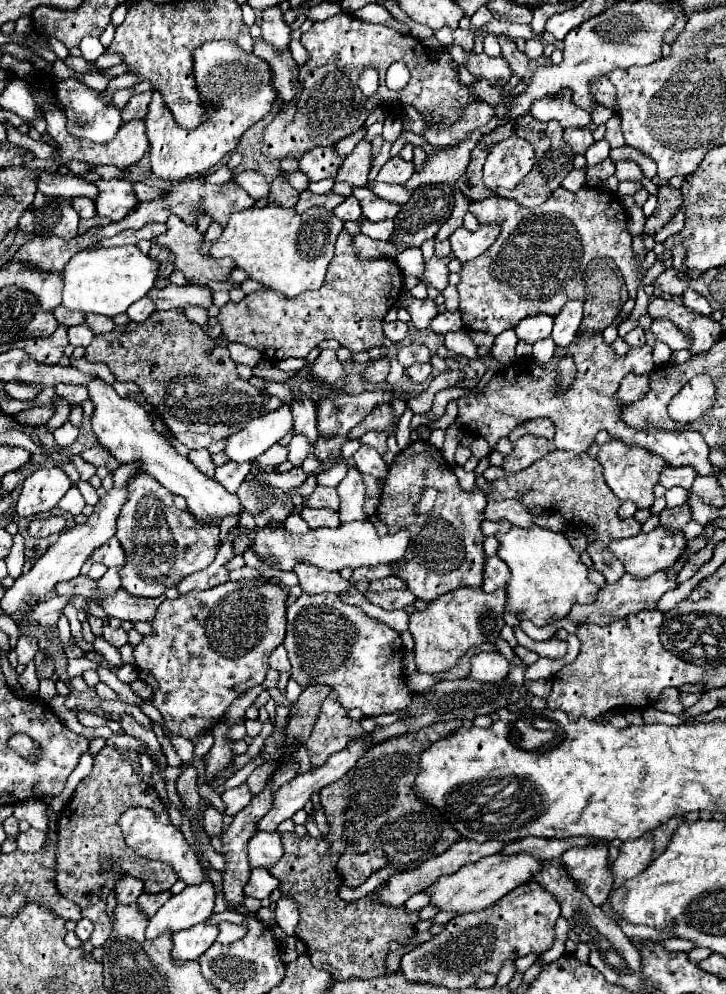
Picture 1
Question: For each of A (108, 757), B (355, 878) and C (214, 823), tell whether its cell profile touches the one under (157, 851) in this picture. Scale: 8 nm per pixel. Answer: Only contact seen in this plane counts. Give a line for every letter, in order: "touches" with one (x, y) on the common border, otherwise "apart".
A: touches (133, 848)
B: apart
C: apart

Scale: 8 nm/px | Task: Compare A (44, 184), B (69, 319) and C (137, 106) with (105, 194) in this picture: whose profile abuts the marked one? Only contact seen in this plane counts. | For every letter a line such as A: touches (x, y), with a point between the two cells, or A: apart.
A: touches (98, 190)
B: apart
C: apart

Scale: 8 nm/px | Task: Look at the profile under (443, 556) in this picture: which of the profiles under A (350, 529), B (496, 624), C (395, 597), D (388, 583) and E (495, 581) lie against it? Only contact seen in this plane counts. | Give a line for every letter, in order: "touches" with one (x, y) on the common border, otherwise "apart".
A: touches (407, 544)
B: touches (453, 591)
C: touches (412, 592)
D: touches (401, 579)
E: touches (482, 572)

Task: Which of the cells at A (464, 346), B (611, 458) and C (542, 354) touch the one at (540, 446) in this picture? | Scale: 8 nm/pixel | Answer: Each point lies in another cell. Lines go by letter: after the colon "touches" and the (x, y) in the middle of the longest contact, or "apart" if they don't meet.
A: apart
B: apart
C: apart

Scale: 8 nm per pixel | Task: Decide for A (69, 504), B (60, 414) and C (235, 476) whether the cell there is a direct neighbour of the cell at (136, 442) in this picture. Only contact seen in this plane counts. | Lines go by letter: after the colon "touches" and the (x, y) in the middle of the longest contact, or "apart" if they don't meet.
A: apart
B: apart
C: touches (223, 486)

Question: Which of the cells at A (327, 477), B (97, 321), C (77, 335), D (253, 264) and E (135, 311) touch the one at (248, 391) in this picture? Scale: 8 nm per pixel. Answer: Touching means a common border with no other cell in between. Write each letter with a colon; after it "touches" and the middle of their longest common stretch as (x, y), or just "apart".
A: apart
B: touches (106, 332)
C: touches (90, 341)
D: apart
E: touches (145, 318)

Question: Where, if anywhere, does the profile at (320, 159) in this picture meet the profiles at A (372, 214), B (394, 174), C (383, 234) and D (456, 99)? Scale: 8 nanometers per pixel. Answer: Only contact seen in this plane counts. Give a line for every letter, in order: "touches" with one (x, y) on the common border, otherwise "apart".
A: apart
B: apart
C: apart
D: touches (314, 147)

